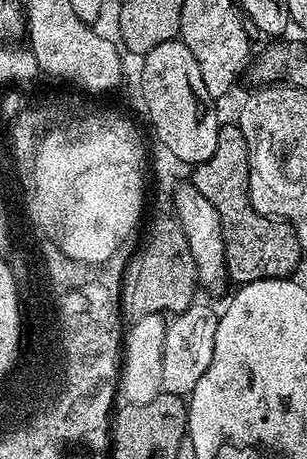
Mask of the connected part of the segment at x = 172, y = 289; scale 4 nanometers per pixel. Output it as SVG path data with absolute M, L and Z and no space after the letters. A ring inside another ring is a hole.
M168 215L154 218L145 236L145 245L139 248L139 254L130 256L125 265L121 279L121 310L126 317L176 314L195 303L193 295L199 292L195 258L191 258L191 246L187 234L183 234L183 226L176 215Z

